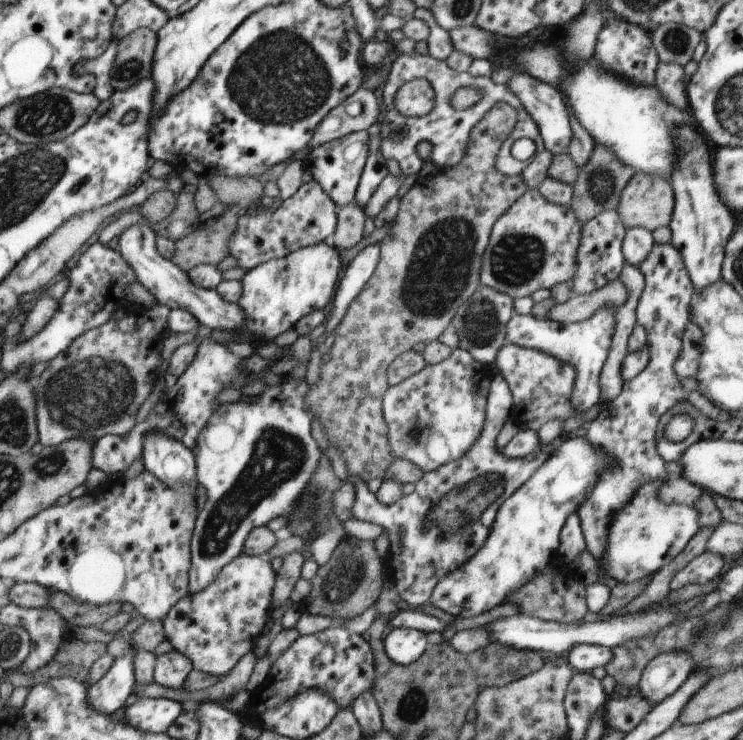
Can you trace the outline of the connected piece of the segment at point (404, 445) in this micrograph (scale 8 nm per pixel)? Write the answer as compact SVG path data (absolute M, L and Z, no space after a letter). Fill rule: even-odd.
M454 349L452 355L398 385L390 385L383 397L383 418L394 459L408 460L423 473L462 459L482 435L491 381L496 368L477 362L472 354Z

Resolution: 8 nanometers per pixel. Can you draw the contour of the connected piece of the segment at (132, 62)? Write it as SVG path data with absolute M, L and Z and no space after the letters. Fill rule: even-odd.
M141 27L119 41L117 56L110 72L113 90L124 91L153 76L153 57L157 34Z

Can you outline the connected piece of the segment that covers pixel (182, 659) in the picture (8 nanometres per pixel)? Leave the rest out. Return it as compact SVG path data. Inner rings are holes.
M173 649L157 658L153 678L166 688L181 689L192 670L194 666L190 658Z

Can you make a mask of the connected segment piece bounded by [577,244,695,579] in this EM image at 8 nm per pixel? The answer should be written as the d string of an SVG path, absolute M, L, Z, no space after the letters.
M655 244L650 255L638 268L644 276L645 288L638 302L637 324L644 326L648 333L650 361L643 372L623 382L618 397L602 406L586 434L594 446L602 446L620 460L618 468L606 472L598 480L584 506L578 507L577 511L587 550L596 560L601 579L607 576L602 560L608 549L612 515L626 507L633 498L632 494L636 494L643 485L653 480L670 478L666 472L667 463L656 451L656 430L668 410L688 400L688 393L681 386L682 378L678 377L673 366L682 353L682 338L691 322L691 299L695 294L693 283L680 252L671 244Z

